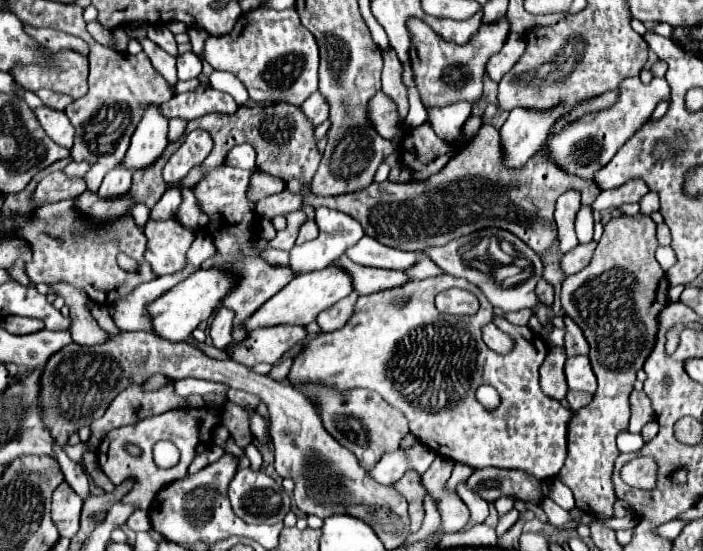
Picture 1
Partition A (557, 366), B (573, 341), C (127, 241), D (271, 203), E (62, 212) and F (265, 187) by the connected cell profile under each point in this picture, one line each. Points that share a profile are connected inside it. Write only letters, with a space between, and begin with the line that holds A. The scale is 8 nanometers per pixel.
A
B
C E
D
F

